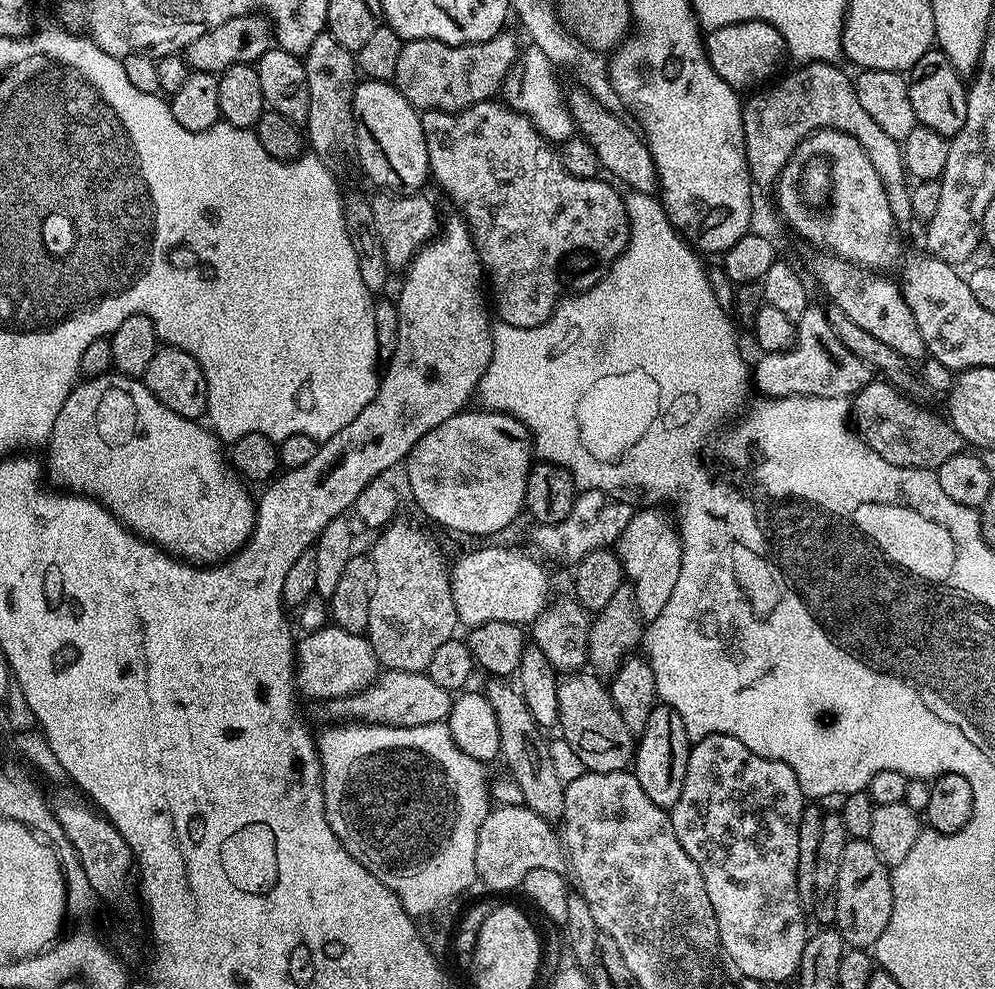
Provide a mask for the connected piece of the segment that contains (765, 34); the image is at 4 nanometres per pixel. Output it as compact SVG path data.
M764 20L732 23L730 26L708 32L705 35L704 49L715 73L737 90L752 87L755 89L765 85L768 78L773 79L777 75L776 70L782 58L785 59L786 56L784 36L773 24Z

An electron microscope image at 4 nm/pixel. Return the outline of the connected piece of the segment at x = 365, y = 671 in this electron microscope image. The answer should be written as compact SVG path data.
M335 626L309 631L296 649L296 687L301 697L327 702L352 696L376 681L378 665L367 635Z

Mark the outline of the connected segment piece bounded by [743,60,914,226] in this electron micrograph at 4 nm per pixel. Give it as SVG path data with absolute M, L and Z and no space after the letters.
M814 60L796 66L789 76L781 75L771 86L757 91L743 105L744 109L744 149L748 173L752 175L757 189L771 189L780 172L788 165L789 158L807 136L821 132L823 128L833 128L850 134L866 150L866 154L886 186L890 198L890 210L897 225L913 223L910 206L910 177L904 168L904 149L901 141L890 138L890 134L870 118L870 113L858 102L856 86L851 75L840 69L841 65L827 60Z

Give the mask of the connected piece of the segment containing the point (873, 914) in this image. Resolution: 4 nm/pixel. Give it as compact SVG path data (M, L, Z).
M849 839L846 850L842 850L842 863L838 865L836 887L835 929L848 948L871 949L882 938L886 922L894 906L892 874L888 865L878 858L878 850L867 840Z

